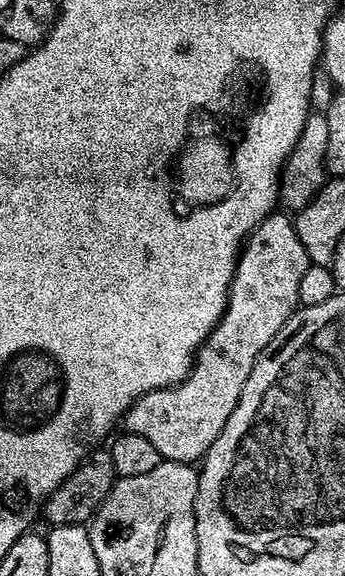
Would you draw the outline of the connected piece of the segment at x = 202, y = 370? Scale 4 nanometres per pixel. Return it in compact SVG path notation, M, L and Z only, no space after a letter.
M287 214L279 215L265 217L249 233L235 262L235 273L227 295L227 308L224 309L222 318L215 323L213 331L207 335L207 340L195 353L195 363L186 378L173 388L158 388L140 396L121 417L122 427L128 432L149 438L149 442L157 446L162 459L190 465L202 461L209 446L213 446L217 434L225 430L225 422L229 422L229 414L233 414L233 406L237 406L237 398L241 398L241 390L245 390L245 381L249 379L249 370L253 370L261 350L269 346L273 334L277 334L277 330L281 330L281 326L285 326L287 319L300 307L297 289L301 286L301 277L312 262L305 254L305 246L301 246L301 238L297 238L294 219Z

